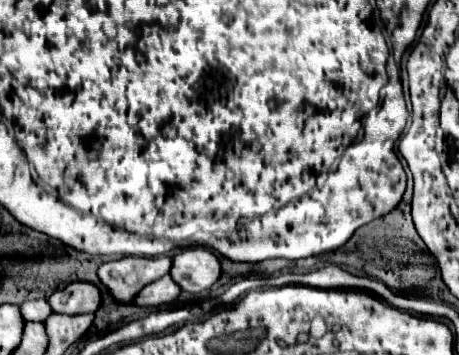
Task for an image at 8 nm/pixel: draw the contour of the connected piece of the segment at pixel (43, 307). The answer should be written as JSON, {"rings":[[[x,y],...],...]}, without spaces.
{"rings":[[[32,300],[32,302],[24,302],[20,306],[22,310],[22,316],[24,320],[36,320],[36,322],[44,322],[50,314],[52,314],[52,308],[46,300]]]}

